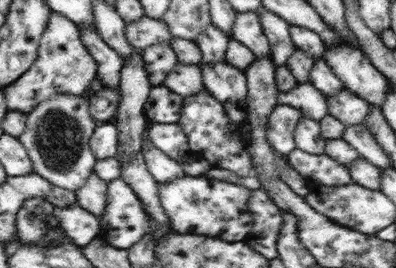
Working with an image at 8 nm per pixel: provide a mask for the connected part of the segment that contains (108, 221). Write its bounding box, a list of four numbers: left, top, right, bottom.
[100,177,150,248]

